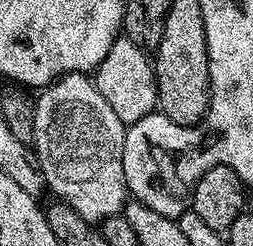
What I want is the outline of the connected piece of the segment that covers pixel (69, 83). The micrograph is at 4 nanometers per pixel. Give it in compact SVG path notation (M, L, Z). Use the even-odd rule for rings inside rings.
M65 73L59 81L45 85L35 98L31 144L44 184L65 201L82 219L99 223L123 210L130 194L122 171L125 124L114 115L114 107L102 99L91 76Z

